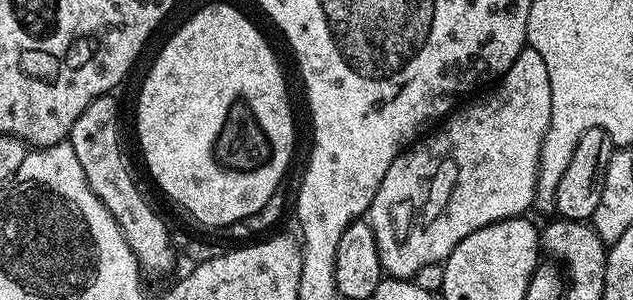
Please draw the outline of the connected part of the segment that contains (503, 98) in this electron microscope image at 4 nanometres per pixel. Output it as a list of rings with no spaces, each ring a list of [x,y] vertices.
[[[525,48],[520,51],[520,55],[514,60],[514,64],[504,73],[504,77],[499,79],[495,83],[493,92],[489,98],[484,98],[481,102],[476,102],[473,106],[468,106],[463,110],[463,108],[457,109],[455,113],[451,115],[454,119],[454,126],[452,126],[452,136],[456,140],[456,148],[458,148],[458,154],[460,154],[460,162],[452,164],[452,172],[444,166],[444,172],[442,168],[438,170],[438,176],[436,180],[432,182],[432,196],[428,200],[428,210],[426,210],[426,216],[422,214],[422,224],[416,224],[416,230],[412,232],[412,238],[406,246],[406,254],[398,254],[398,256],[392,256],[392,254],[380,254],[380,264],[381,267],[386,268],[387,273],[393,278],[406,278],[411,279],[416,276],[419,270],[424,270],[427,266],[432,266],[437,262],[437,264],[443,263],[451,254],[454,252],[454,248],[462,241],[466,240],[466,236],[470,236],[474,232],[478,232],[483,226],[489,226],[492,222],[501,222],[504,218],[514,218],[525,213],[524,209],[532,202],[532,197],[536,194],[536,165],[540,162],[540,154],[544,150],[544,137],[548,131],[548,125],[550,124],[550,72],[546,72],[546,63],[542,61],[542,56],[538,56],[538,52],[531,48]]]

